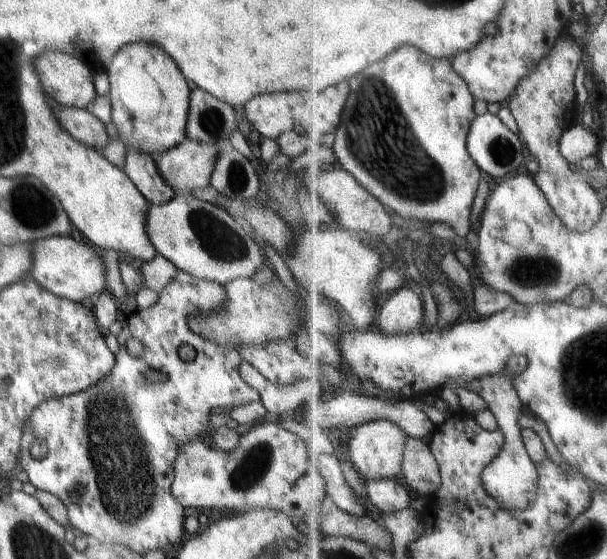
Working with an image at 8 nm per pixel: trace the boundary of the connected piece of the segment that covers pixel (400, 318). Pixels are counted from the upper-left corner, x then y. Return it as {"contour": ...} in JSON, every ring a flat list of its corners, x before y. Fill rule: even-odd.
{"contour":[[412,285,387,296,381,306,377,324,382,332,408,334,422,329,424,300]]}

